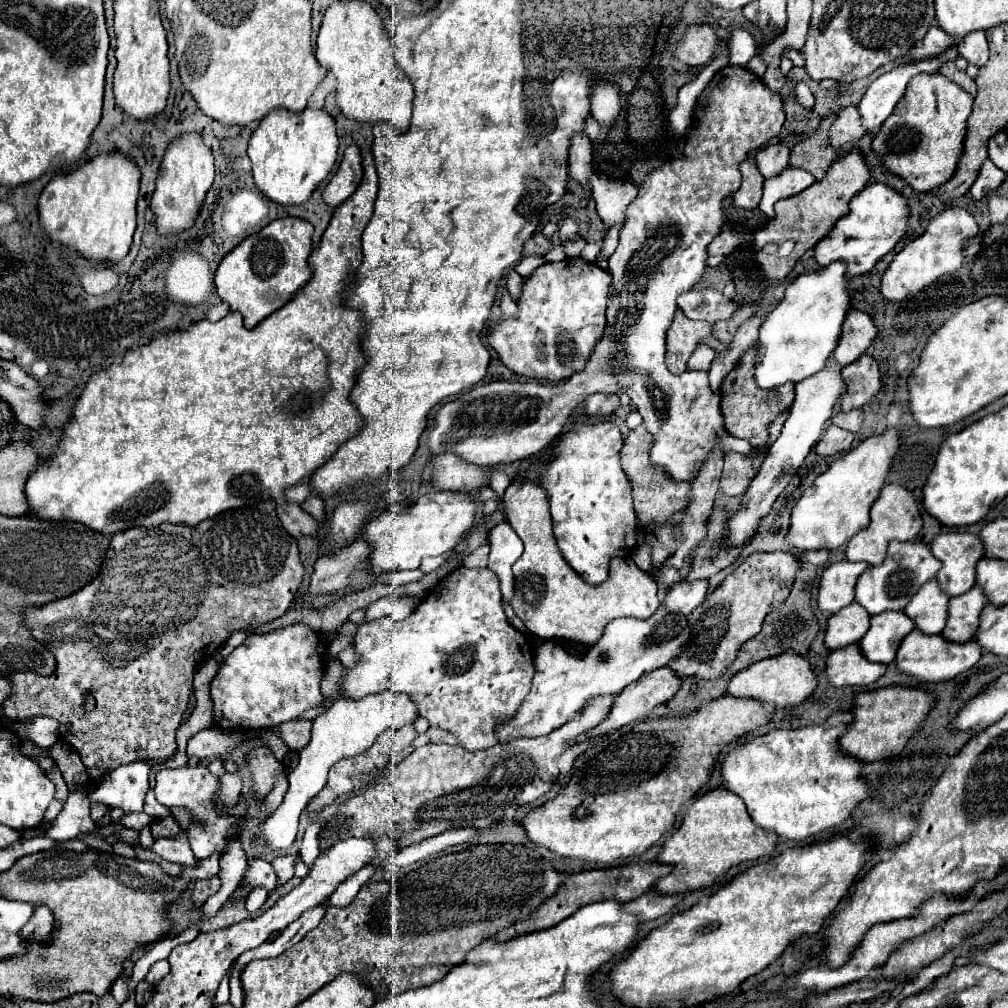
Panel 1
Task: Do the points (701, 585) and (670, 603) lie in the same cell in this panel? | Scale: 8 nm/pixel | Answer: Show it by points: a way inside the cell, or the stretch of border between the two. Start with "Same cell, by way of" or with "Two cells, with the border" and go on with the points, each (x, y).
Same cell, by way of (682, 600)

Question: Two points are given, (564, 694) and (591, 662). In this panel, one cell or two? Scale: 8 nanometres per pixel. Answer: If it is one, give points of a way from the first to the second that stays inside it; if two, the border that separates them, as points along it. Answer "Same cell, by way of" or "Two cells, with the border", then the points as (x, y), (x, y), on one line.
Same cell, by way of (577, 675)

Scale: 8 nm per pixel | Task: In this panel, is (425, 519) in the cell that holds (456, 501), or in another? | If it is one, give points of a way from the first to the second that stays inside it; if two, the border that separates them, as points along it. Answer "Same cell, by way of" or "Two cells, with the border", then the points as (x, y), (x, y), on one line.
Same cell, by way of (447, 514)

